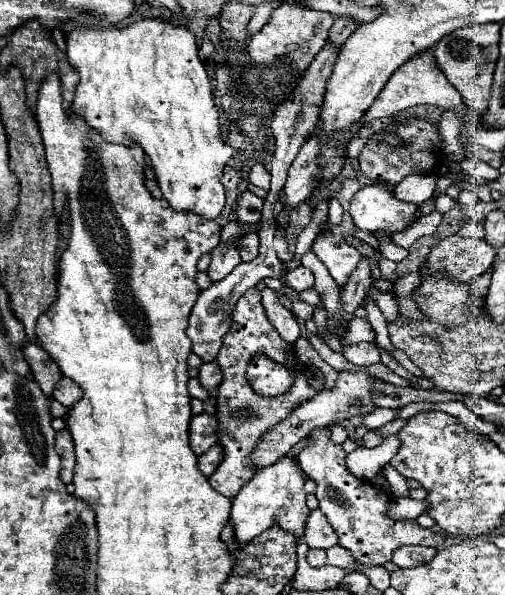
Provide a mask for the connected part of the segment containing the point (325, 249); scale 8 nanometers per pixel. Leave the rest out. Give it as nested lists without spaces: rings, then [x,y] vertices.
[[[326,234],[326,236],[320,236],[312,250],[316,252],[316,256],[324,262],[324,266],[328,268],[330,276],[338,282],[340,288],[346,286],[348,282],[348,276],[356,270],[358,262],[364,258],[356,248],[348,246],[344,242],[342,236],[336,236],[336,234]]]

